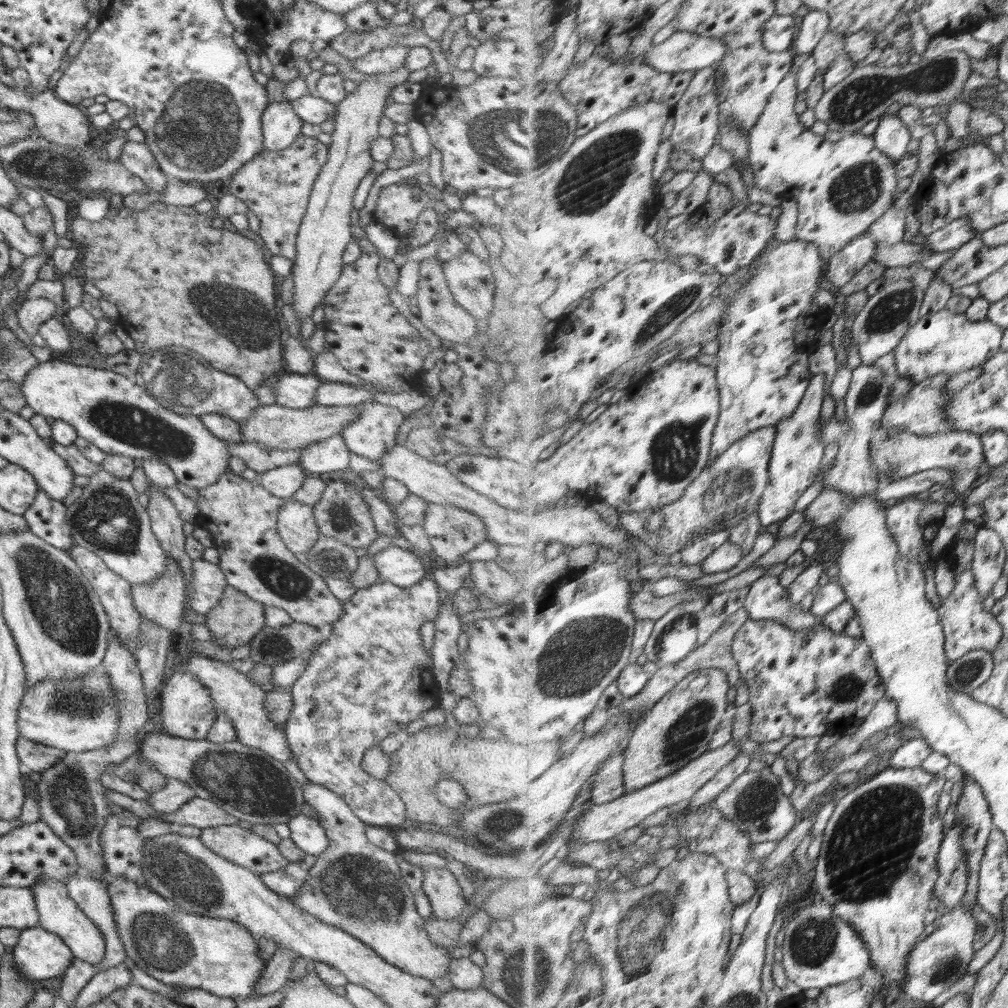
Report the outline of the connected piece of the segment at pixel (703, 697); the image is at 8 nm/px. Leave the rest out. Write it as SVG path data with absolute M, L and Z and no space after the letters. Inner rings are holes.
M722 668L701 669L690 674L654 706L633 732L633 738L625 750L627 793L646 789L650 784L664 780L710 751L710 742L720 730L728 710L730 688L732 684L728 672ZM702 675L710 676L708 685L692 690L692 682Z

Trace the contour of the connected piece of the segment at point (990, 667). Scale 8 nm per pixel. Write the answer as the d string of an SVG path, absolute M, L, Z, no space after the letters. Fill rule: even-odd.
M974 650L965 658L951 662L950 686L961 694L973 694L980 689L995 672L993 651Z

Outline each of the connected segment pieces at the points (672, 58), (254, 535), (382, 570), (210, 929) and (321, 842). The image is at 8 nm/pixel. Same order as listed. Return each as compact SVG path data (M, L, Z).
M678 31L670 39L654 45L646 60L658 72L688 72L717 66L728 53L728 44L718 38L706 38L694 32Z
M226 470L218 482L198 490L198 493L196 506L200 516L206 518L214 548L218 550L218 565L228 586L264 607L282 608L296 622L322 627L326 624L333 626L342 618L342 601L334 597L320 574L300 562L286 548L278 534L278 511L286 499L270 494L257 480L247 480L231 470Z
M397 545L382 549L373 556L378 574L396 586L414 586L429 576L430 564L420 554Z
M126 877L109 879L104 887L110 896L118 939L126 950L129 962L140 966L146 974L150 974L156 980L176 988L200 988L210 994L238 1002L250 996L256 981L260 981L266 964L260 960L260 950L256 940L244 926L226 919L208 918L184 912L148 886L134 883Z
M298 814L288 822L291 839L300 850L317 857L328 848L329 840L316 818Z

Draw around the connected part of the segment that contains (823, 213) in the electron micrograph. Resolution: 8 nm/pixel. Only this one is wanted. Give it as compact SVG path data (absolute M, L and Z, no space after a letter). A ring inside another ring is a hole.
M801 56L793 65L785 81L774 92L765 114L760 118L758 125L750 132L751 167L754 170L756 186L758 189L770 192L772 195L781 196L787 189L796 195L799 202L799 224L796 228L798 239L814 242L821 251L823 258L832 259L836 254L842 253L846 246L856 238L869 233L872 224L875 224L896 201L893 197L897 190L898 181L896 164L897 159L886 155L877 147L875 135L848 133L837 142L831 142L825 135L816 134L806 130L800 136L788 142L788 124L798 124L799 114L796 112L798 102L798 73L802 70L803 63L808 59Z

